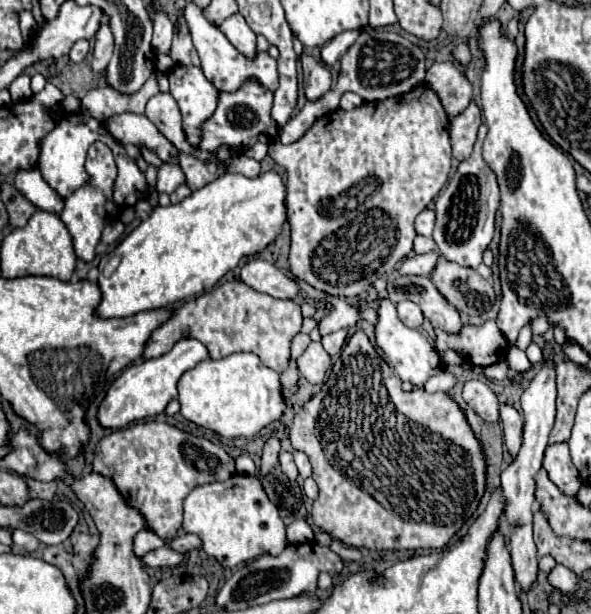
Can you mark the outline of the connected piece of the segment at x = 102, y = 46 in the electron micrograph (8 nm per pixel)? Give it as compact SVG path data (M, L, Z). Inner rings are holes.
M109 21L101 23L97 35L95 35L95 45L93 45L93 61L91 61L91 67L95 71L105 71L107 69L107 63L111 59L111 53L113 53L113 31L109 27Z

